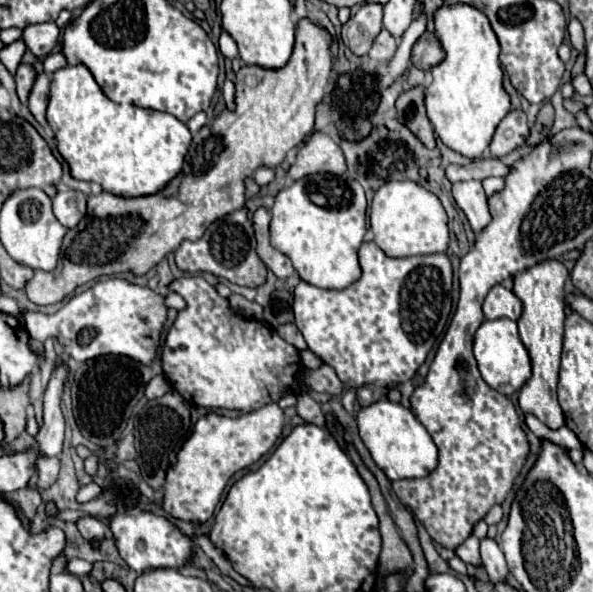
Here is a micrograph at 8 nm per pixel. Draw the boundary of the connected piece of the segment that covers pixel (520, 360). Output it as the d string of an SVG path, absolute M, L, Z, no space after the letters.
M511 319L483 321L483 325L477 329L473 339L473 353L485 383L489 383L489 387L493 387L495 391L501 391L503 395L517 393L531 377L531 359L529 359L529 351L525 349L519 337L517 321Z

